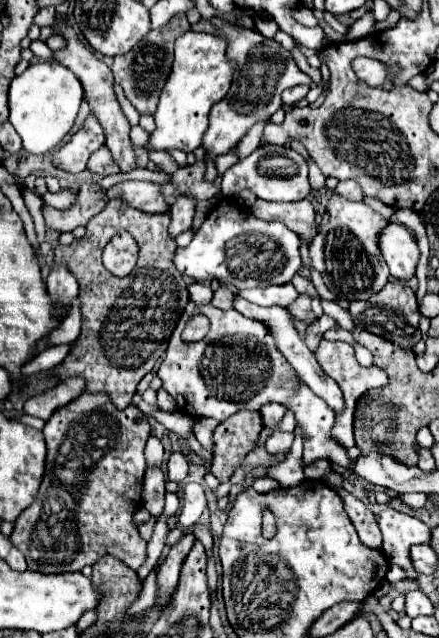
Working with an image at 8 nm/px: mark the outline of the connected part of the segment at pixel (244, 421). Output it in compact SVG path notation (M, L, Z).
M239 411L215 427L211 473L219 479L219 483L229 481L231 473L241 463L239 459L247 455L249 445L253 449L261 431L263 423L257 411Z

